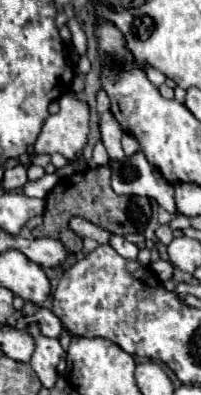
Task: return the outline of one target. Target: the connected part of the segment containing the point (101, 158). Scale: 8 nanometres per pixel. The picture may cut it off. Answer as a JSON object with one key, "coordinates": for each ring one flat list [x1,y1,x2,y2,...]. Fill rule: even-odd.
{"coordinates":[[98,143,98,145,94,147,94,157,92,157,92,161,90,161,90,167,100,167,100,165,106,165,108,161,110,161,110,159,108,159,108,153,106,153,104,145]]}

